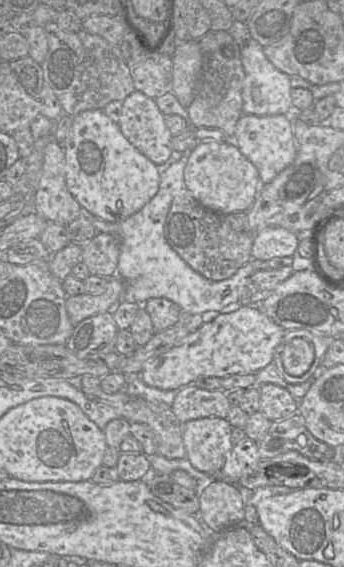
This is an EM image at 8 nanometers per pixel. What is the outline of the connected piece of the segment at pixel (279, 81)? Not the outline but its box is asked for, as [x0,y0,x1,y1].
[227,20,294,116]

